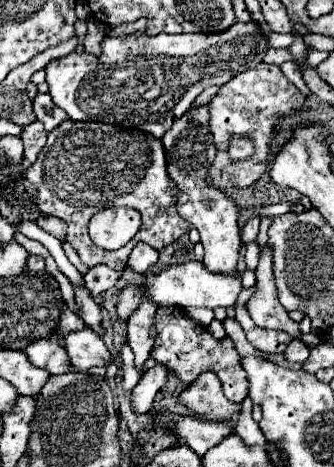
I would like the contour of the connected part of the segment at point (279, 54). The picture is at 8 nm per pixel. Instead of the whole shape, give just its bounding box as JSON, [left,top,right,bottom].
[264,49,290,65]

